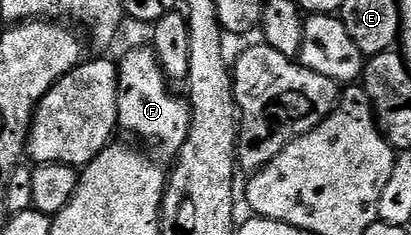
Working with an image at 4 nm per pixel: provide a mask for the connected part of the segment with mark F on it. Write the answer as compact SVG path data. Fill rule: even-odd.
M151 48L132 49L118 61L118 115L121 130L144 141L153 141L151 152L161 158L175 159L190 135L192 108L183 96L175 97L173 86L164 78L162 67Z

